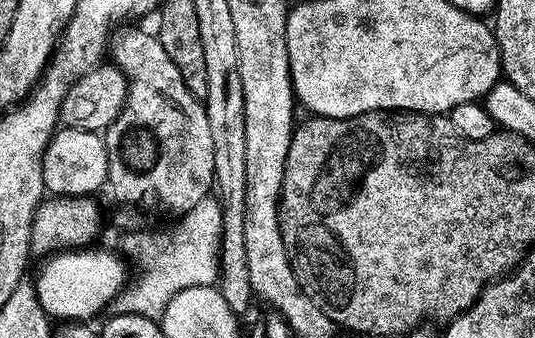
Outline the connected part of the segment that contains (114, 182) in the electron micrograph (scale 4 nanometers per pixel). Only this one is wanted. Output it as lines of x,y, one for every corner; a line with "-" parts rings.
123,31
115,36
110,55
116,58
113,59
115,66
128,79
128,100
124,103
122,113
103,136
108,150
107,186
112,187
116,194
117,204
143,209
145,212
173,211
176,217
180,217
209,195
214,187
216,174
210,121
206,117
203,102
197,95
190,93
190,89
186,89
186,81
182,81
178,65
170,61
170,53
166,53
159,38
148,31

